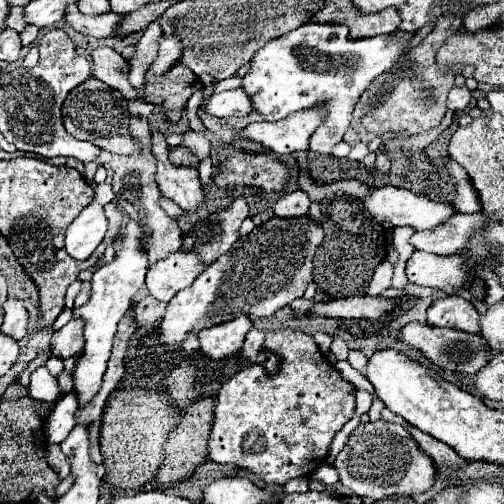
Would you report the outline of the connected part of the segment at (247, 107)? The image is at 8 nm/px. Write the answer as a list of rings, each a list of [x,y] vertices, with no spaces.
[[[233,89],[223,91],[221,95],[213,95],[213,107],[207,107],[205,111],[215,117],[245,117],[253,111],[253,103],[243,89]]]

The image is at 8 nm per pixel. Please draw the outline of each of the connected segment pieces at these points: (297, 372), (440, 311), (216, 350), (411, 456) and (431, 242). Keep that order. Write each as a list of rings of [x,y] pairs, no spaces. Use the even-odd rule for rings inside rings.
[[[269,331],[265,349],[283,359],[283,379],[271,377],[263,365],[253,363],[223,383],[207,449],[215,463],[237,465],[259,475],[267,485],[285,485],[325,463],[333,437],[355,413],[355,387],[327,363],[313,337],[303,331]],[[281,385],[283,397],[273,397]]]
[[[449,295],[437,299],[427,311],[427,323],[435,327],[453,327],[467,333],[479,333],[479,311],[471,301]]]
[[[241,315],[239,319],[215,325],[207,331],[199,333],[201,351],[209,359],[227,359],[241,351],[245,335],[251,331],[253,323],[247,315]]]
[[[389,421],[359,425],[333,465],[339,471],[341,483],[351,489],[353,495],[371,499],[383,499],[389,495],[411,497],[425,493],[435,485],[437,479],[435,465],[427,455],[423,455],[419,443],[415,443],[411,433],[405,427],[393,425]]]
[[[455,213],[451,215],[445,223],[439,227],[427,229],[427,231],[415,231],[409,239],[409,243],[415,249],[435,253],[435,255],[453,255],[465,251],[469,235],[479,231],[483,223],[491,223],[493,219],[481,213],[465,215],[465,213]]]

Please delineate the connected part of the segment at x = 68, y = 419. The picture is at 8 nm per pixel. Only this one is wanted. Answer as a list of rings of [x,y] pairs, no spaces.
[[[73,393],[63,395],[55,403],[55,407],[53,407],[51,415],[45,419],[45,427],[43,427],[49,443],[59,445],[71,433],[71,429],[75,427],[75,411],[77,411],[77,399]]]

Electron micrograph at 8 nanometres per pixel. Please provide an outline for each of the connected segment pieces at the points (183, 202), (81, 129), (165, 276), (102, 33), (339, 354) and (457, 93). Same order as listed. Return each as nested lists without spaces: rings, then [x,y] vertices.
[[[153,133],[153,155],[157,157],[157,183],[161,193],[177,203],[185,213],[197,211],[203,205],[203,189],[195,167],[177,167],[167,159],[169,145],[165,135]]]
[[[95,77],[71,91],[67,103],[63,103],[63,123],[67,127],[67,133],[75,135],[77,139],[95,143],[97,147],[109,153],[131,155],[137,151],[137,143],[129,135],[129,115],[125,97],[119,91],[107,87],[105,83],[99,83]]]
[[[177,251],[175,255],[161,259],[147,271],[147,289],[159,301],[171,301],[181,289],[189,287],[207,265],[201,261],[199,253]]]
[[[77,3],[67,5],[65,9],[65,21],[79,33],[95,37],[95,39],[105,39],[111,37],[111,31],[115,31],[115,23],[119,23],[117,13],[103,13],[103,15],[83,15],[77,9]]]
[[[330,335],[332,339],[331,352],[335,355],[336,360],[346,360],[349,353],[348,345],[337,335]]]
[[[451,89],[449,91],[449,97],[447,97],[447,109],[457,113],[457,111],[463,111],[469,107],[469,101],[471,101],[471,93],[469,89]]]

